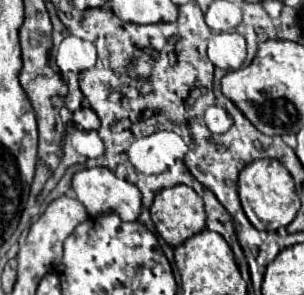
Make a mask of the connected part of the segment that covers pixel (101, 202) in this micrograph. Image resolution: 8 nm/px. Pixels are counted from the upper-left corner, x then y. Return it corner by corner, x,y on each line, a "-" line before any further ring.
86,168
86,170
76,172
72,178
72,190
92,218
96,218
98,214
114,212
122,220
132,222
132,220
138,220
138,216
140,216
140,206
142,206
140,190
132,182
116,178
114,172
108,168

